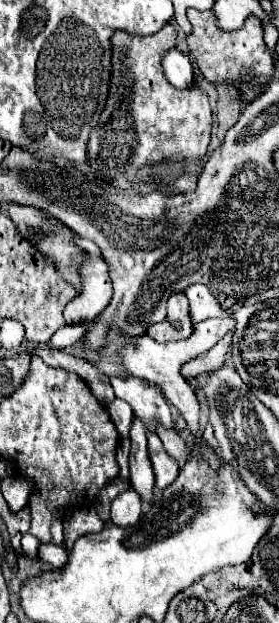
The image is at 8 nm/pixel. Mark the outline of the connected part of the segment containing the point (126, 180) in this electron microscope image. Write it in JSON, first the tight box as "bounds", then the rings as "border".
{"bounds":[87,23,211,193],"border":[[[171,23],[163,25],[153,35],[147,37],[133,37],[127,33],[115,33],[113,35],[113,75],[111,75],[111,87],[109,87],[109,99],[107,107],[101,115],[101,123],[91,131],[91,139],[87,145],[89,151],[89,165],[91,171],[107,185],[117,187],[121,191],[133,191],[133,185],[139,183],[141,169],[147,163],[157,163],[167,157],[171,159],[187,159],[187,171],[183,177],[175,179],[173,185],[169,185],[169,193],[187,193],[195,189],[197,175],[201,167],[195,163],[197,157],[203,157],[209,145],[209,135],[211,135],[211,107],[207,101],[207,93],[195,85],[187,89],[175,89],[161,67],[163,53],[167,49],[175,47],[177,31]]]}

